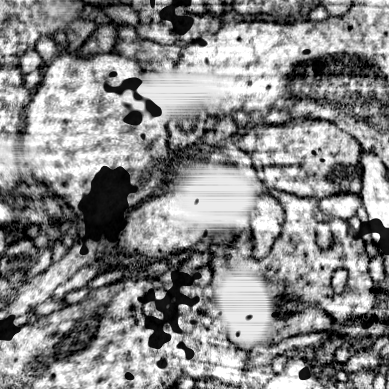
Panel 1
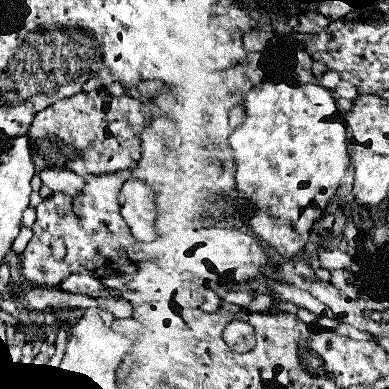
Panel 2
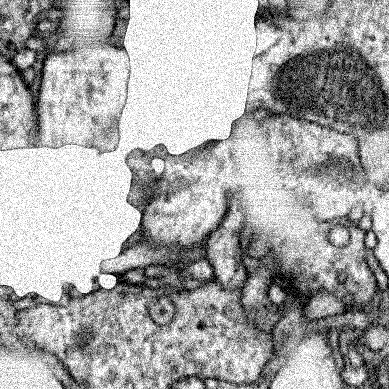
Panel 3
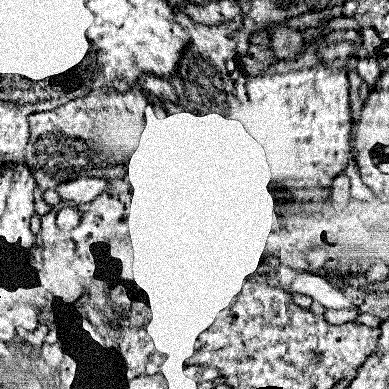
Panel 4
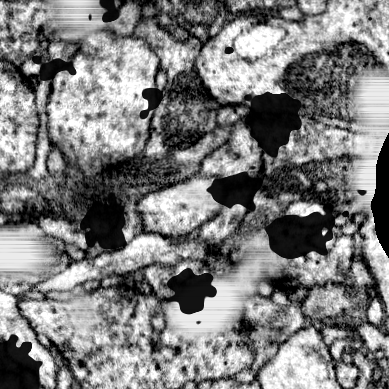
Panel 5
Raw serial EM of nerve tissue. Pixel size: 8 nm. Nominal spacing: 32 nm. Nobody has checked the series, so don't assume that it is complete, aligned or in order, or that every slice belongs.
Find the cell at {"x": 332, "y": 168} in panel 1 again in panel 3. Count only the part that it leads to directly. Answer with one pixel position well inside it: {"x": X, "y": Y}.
{"x": 286, "y": 160}

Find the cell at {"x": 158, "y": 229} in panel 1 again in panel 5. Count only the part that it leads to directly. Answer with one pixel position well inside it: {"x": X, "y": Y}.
{"x": 175, "y": 210}

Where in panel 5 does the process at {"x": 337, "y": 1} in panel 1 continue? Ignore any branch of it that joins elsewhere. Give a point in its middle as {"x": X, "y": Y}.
{"x": 311, "y": 1}

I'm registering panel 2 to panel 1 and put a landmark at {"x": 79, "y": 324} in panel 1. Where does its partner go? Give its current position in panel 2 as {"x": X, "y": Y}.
{"x": 306, "y": 344}

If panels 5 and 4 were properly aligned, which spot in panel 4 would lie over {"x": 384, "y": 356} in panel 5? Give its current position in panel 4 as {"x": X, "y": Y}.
{"x": 16, "y": 332}

